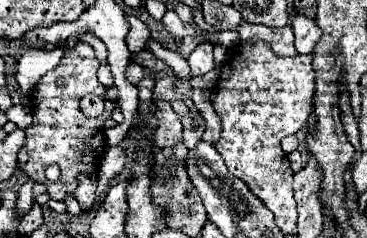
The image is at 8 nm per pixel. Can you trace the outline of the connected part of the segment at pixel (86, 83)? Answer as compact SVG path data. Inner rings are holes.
M79 41L71 51L67 51L65 59L61 59L55 69L41 77L37 87L33 87L29 93L33 97L35 113L33 123L25 129L25 145L19 151L19 163L35 183L43 183L47 187L51 199L63 201L67 195L73 195L77 187L77 175L81 171L95 171L107 149L103 141L103 123L111 117L113 103L105 101L105 113L101 117L85 117L79 109L83 95L105 95L105 87L97 79L97 69L99 59L95 57L93 47ZM53 163L61 169L61 179L57 183L51 183L45 177L45 169Z

